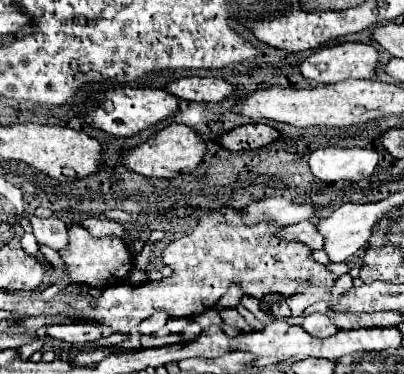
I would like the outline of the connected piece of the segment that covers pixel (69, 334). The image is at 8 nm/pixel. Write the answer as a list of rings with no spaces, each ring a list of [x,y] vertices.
[[[72,324],[72,326],[48,326],[46,336],[70,344],[90,344],[102,338],[102,332],[94,324]]]

